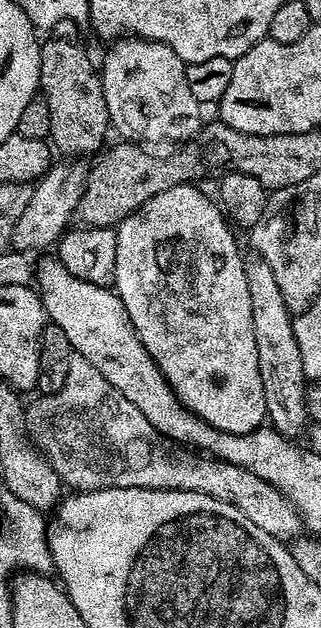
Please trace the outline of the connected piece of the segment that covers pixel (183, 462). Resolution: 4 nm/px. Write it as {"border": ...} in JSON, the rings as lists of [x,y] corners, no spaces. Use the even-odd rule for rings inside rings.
{"border":[[[74,356],[74,358],[69,361],[69,371],[67,372],[67,380],[63,380],[63,388],[59,388],[59,392],[55,392],[54,394],[37,396],[34,397],[34,399],[33,403],[28,403],[23,419],[24,425],[27,427],[29,441],[41,451],[45,461],[52,464],[53,471],[61,477],[62,483],[64,483],[68,489],[70,486],[70,491],[88,492],[90,490],[106,490],[107,488],[190,490],[191,492],[199,492],[203,496],[211,496],[215,500],[223,500],[223,504],[231,504],[235,508],[239,508],[239,512],[243,512],[243,516],[247,516],[247,520],[251,520],[251,524],[256,524],[258,528],[263,528],[263,532],[267,532],[272,538],[292,540],[302,533],[303,523],[301,521],[301,515],[298,514],[297,509],[294,508],[274,486],[267,484],[267,480],[263,480],[259,476],[255,476],[235,464],[222,462],[219,458],[202,456],[200,453],[190,452],[185,448],[173,448],[177,450],[169,451],[167,447],[160,446],[160,444],[156,442],[156,440],[158,441],[159,435],[157,431],[153,429],[153,425],[147,420],[147,416],[143,416],[143,412],[139,412],[139,408],[135,408],[135,404],[131,404],[131,400],[127,400],[127,396],[123,396],[123,392],[111,388],[111,384],[107,384],[107,380],[103,380],[103,372],[99,372],[99,368],[95,368],[91,364],[91,360],[83,360],[82,358]]]}

